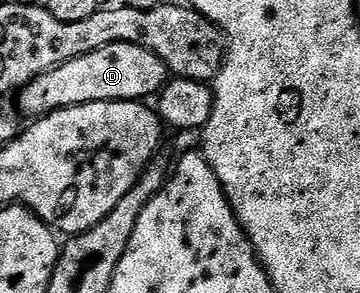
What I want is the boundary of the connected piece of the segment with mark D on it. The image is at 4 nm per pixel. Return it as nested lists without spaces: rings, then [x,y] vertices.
[[[112,43],[108,47],[100,47],[100,51],[80,55],[80,59],[72,59],[40,75],[20,90],[16,100],[30,119],[37,119],[58,109],[67,109],[84,103],[150,99],[161,93],[167,80],[166,65],[156,55],[152,55],[152,51],[136,47],[132,43]]]

